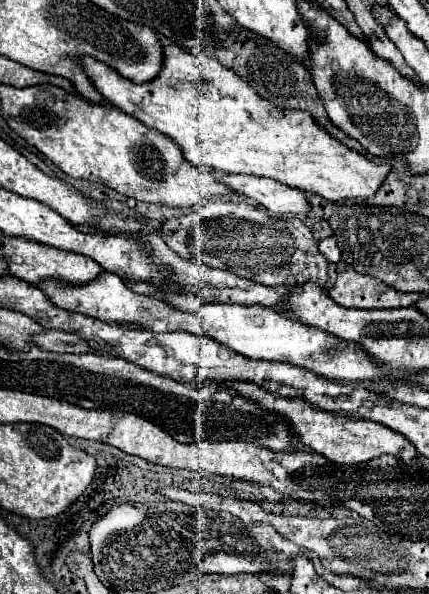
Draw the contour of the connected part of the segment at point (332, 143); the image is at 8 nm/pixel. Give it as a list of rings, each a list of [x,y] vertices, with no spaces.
[[[174,43],[164,47],[162,71],[156,79],[136,85],[126,77],[120,77],[108,65],[100,65],[100,61],[92,61],[92,57],[80,57],[80,65],[84,65],[84,73],[102,93],[102,97],[134,119],[142,121],[146,127],[156,129],[158,133],[170,137],[180,145],[186,161],[192,165],[212,167],[224,173],[244,173],[256,177],[268,177],[280,181],[288,187],[300,189],[304,193],[320,195],[328,201],[350,199],[350,197],[372,197],[376,189],[382,185],[388,175],[388,165],[376,165],[368,161],[364,155],[348,149],[332,135],[328,135],[306,111],[282,111],[272,103],[266,103],[258,93],[242,81],[234,71],[222,67],[218,59],[206,55],[192,55],[188,51],[178,49]]]

